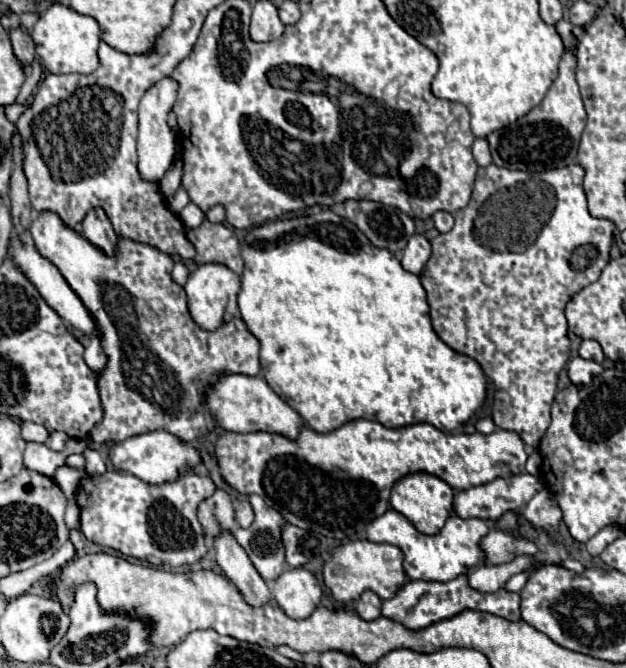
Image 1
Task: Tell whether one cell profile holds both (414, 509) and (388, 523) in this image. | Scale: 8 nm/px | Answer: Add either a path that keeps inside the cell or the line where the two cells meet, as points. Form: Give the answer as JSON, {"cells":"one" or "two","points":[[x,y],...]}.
{"cells":"two","points":[[392,509],[395,509],[399,514],[403,514],[420,533],[428,535],[439,534],[447,523],[449,516],[454,515]]}

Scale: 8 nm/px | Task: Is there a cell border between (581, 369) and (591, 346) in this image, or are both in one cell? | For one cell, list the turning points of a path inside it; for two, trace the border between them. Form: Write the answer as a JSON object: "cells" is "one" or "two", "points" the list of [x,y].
{"cells":"two","points":[[576,353],[581,358],[587,360],[594,360],[596,363],[602,364]]}

